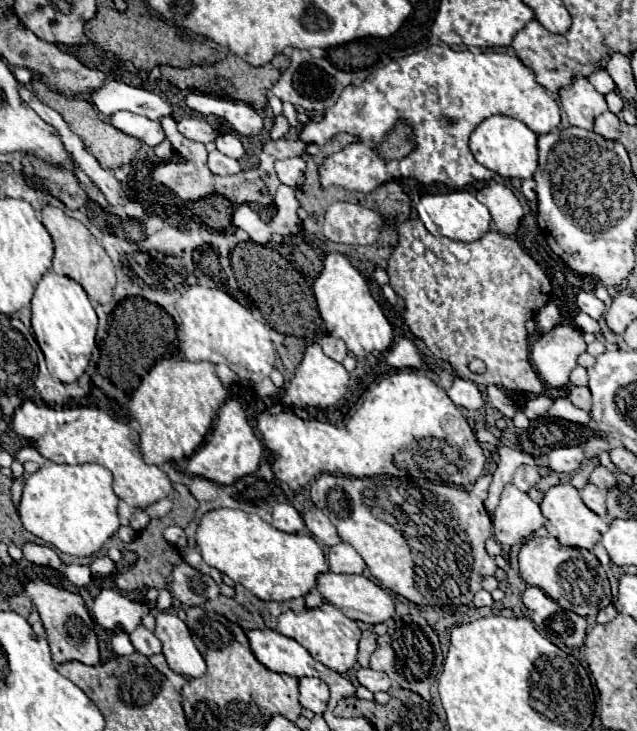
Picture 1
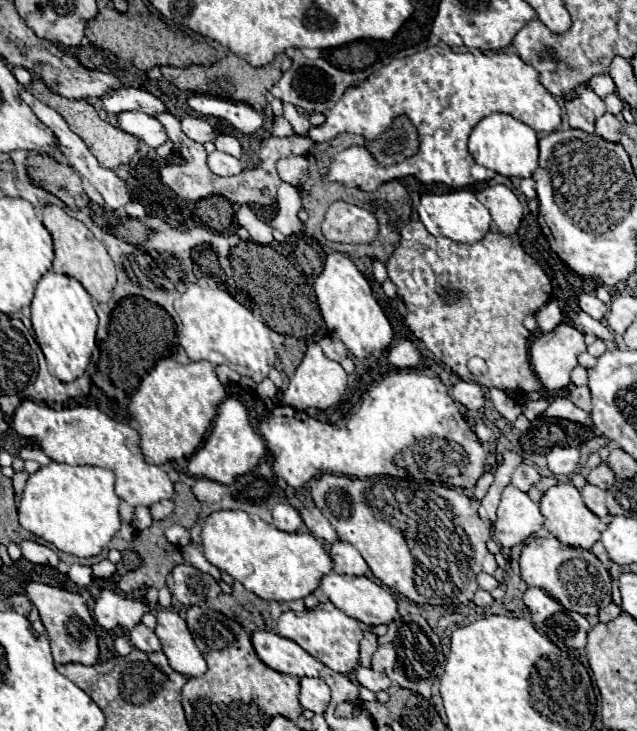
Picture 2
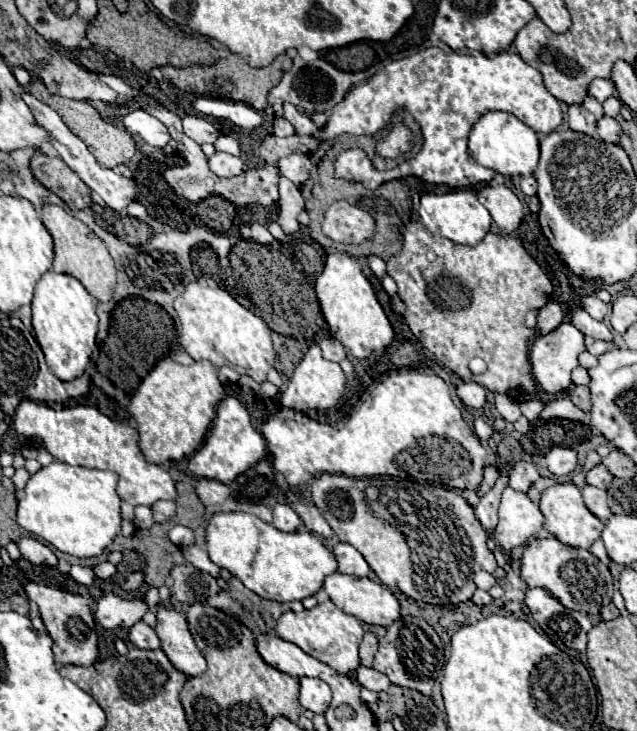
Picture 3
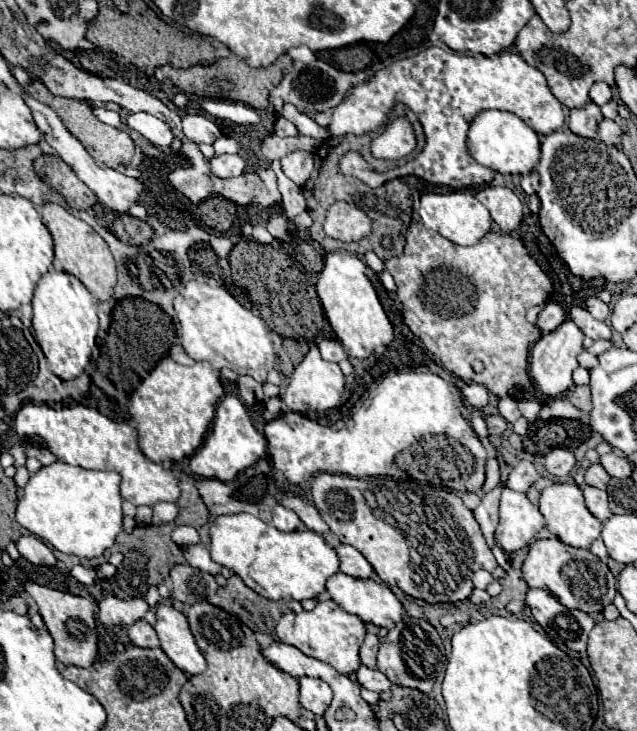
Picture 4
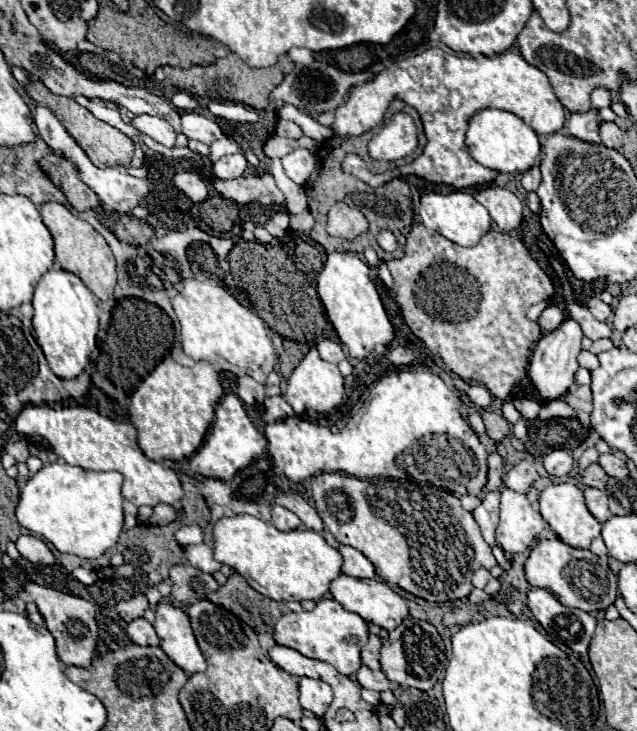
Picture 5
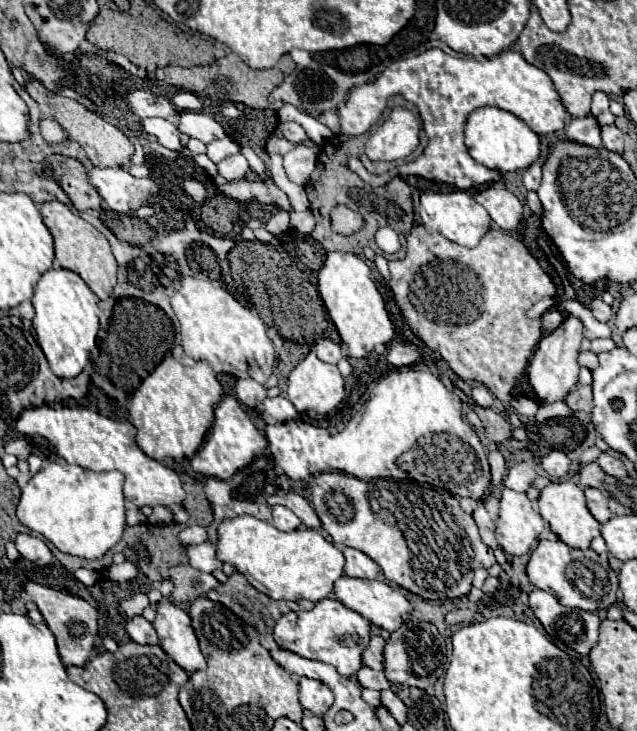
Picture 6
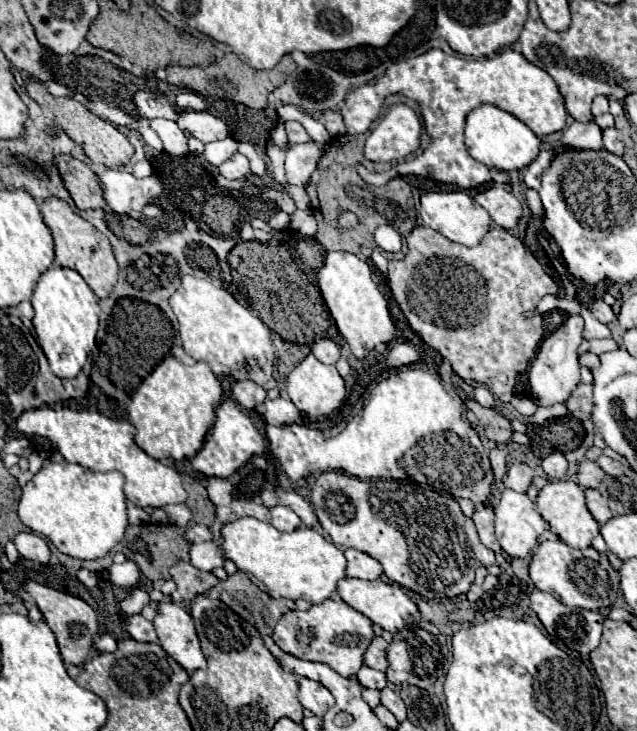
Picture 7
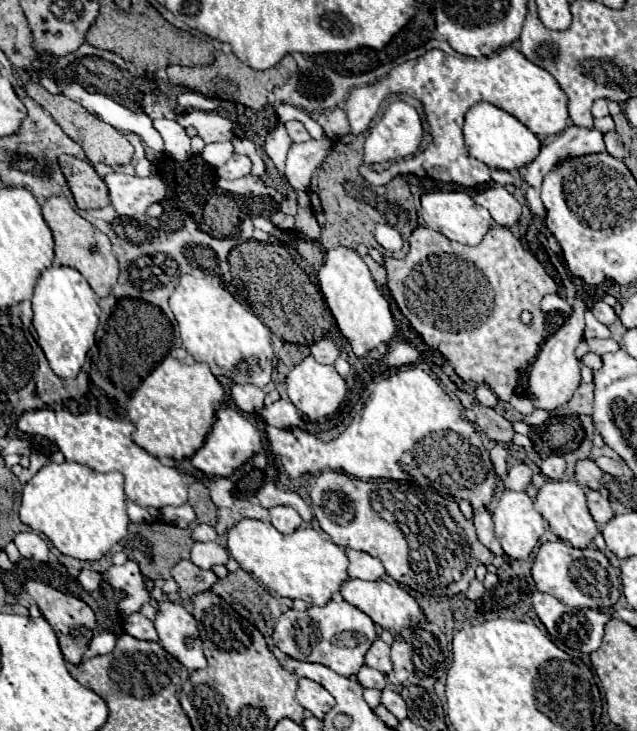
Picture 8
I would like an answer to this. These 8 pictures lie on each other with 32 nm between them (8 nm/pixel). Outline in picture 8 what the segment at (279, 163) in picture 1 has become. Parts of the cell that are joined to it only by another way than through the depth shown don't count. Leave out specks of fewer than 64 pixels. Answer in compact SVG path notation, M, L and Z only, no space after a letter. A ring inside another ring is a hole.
M308 140L302 144L292 144L286 158L286 180L292 188L308 190L312 172L324 162L332 142L326 140Z

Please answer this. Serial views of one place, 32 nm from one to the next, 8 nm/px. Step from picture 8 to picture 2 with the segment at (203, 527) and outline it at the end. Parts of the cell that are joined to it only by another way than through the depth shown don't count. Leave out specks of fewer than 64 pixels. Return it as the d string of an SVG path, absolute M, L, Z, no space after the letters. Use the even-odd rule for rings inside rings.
M170 526L166 530L166 538L176 546L176 548L184 548L188 542L190 542L190 534L186 528L182 526Z

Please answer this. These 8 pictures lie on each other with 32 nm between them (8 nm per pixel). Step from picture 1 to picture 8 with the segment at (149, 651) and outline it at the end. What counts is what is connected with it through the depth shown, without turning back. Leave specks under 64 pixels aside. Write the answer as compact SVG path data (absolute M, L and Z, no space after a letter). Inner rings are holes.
M136 612L136 614L132 614L132 616L126 618L124 630L126 630L130 636L138 638L138 640L158 642L158 634L156 634L156 630L154 630L154 624L152 624L146 616L142 616L140 612Z

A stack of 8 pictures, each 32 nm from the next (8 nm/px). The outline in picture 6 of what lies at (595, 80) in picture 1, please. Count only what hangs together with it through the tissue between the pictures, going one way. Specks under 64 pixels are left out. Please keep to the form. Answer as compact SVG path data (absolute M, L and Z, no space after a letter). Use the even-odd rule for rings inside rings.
M596 92L592 96L592 114L600 114L602 110L608 110L608 104L610 104L610 96L606 92Z

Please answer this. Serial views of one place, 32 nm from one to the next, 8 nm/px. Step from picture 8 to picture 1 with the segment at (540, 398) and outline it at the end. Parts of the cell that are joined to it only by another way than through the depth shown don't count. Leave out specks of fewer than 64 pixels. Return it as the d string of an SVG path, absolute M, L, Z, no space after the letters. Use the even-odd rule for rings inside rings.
M558 324L534 342L532 362L548 388L562 388L582 352L586 352L582 334L572 326Z

